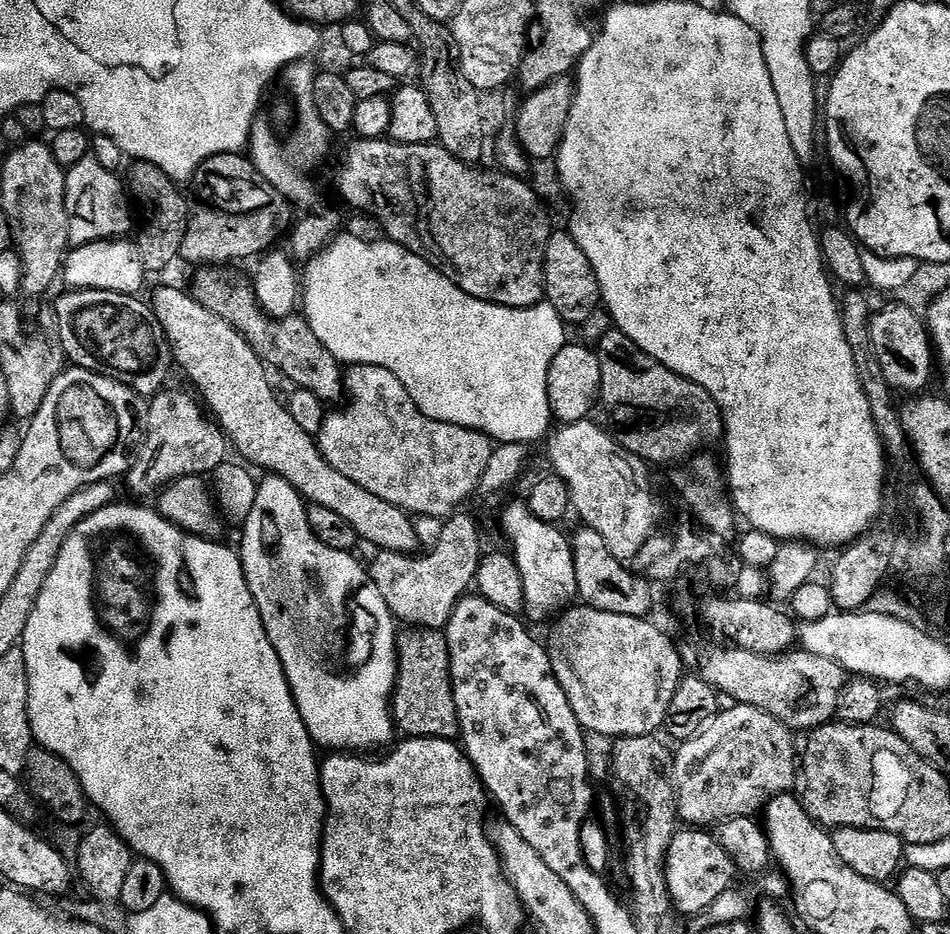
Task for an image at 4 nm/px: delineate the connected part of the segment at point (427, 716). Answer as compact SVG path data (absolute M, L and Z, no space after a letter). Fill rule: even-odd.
M405 627L396 638L396 691L390 701L392 718L405 737L429 736L439 740L456 740L460 734L458 710L454 706L454 690L450 678L448 637L438 629Z

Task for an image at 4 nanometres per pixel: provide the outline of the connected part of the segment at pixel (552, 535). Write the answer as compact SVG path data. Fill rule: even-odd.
M523 501L506 507L502 512L500 524L513 548L512 555L522 576L525 617L530 622L542 622L559 615L579 595L569 537L566 534L564 536L557 525L536 518Z

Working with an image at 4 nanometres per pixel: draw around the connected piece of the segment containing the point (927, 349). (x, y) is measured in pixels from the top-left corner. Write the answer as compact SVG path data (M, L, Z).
M899 302L876 308L869 322L873 354L882 368L886 382L893 393L920 394L934 376L934 349L928 334L928 325L921 313Z

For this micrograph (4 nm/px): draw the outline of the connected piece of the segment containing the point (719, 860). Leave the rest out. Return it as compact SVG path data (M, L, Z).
M678 830L672 836L672 844L664 855L664 877L670 890L672 906L681 917L691 918L706 910L738 876L738 869L730 854L718 846L716 837L708 830Z

